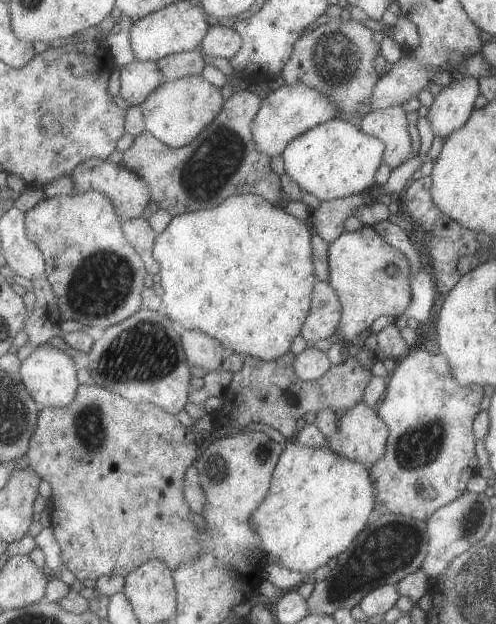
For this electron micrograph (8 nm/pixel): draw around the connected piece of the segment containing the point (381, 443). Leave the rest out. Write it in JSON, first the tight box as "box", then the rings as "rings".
{"box":[316,401,390,469],"rings":[[[364,401],[360,402],[360,405],[357,405],[354,409],[344,413],[326,408],[318,413],[316,423],[327,435],[331,448],[337,454],[352,460],[359,460],[370,469],[378,460],[382,460],[387,452],[387,439],[390,435],[389,427],[376,412],[376,409],[372,409]]]}

